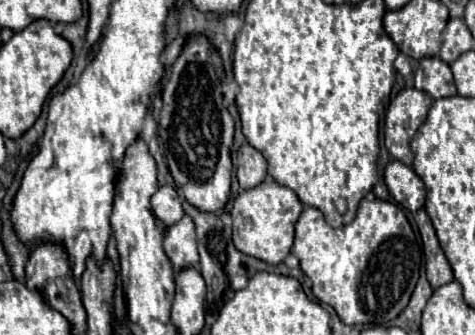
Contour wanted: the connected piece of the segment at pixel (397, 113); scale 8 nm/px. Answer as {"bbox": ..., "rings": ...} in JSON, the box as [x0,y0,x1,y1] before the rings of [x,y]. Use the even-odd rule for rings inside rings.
{"bbox":[385,89,433,165],"rings":[[[403,89],[399,95],[392,99],[387,108],[385,115],[385,147],[391,153],[393,159],[401,161],[403,165],[411,165],[413,163],[413,153],[411,153],[411,139],[417,133],[417,129],[423,125],[429,109],[433,105],[433,99],[417,89]]]}

